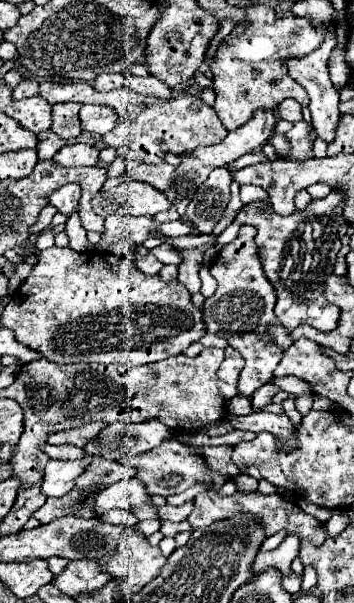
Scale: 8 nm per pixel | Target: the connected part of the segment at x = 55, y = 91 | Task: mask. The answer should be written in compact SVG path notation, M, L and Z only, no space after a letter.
M43 81L39 83L39 95L49 105L75 101L75 103L97 103L97 105L115 107L119 115L119 123L111 133L103 135L101 141L105 147L117 149L117 155L125 157L127 161L141 161L147 165L163 163L167 153L185 155L201 145L221 143L227 135L227 129L217 119L215 109L195 95L183 95L183 97L171 97L171 99L149 99L149 95L137 95L129 87L99 93L83 81L73 81L73 83Z

